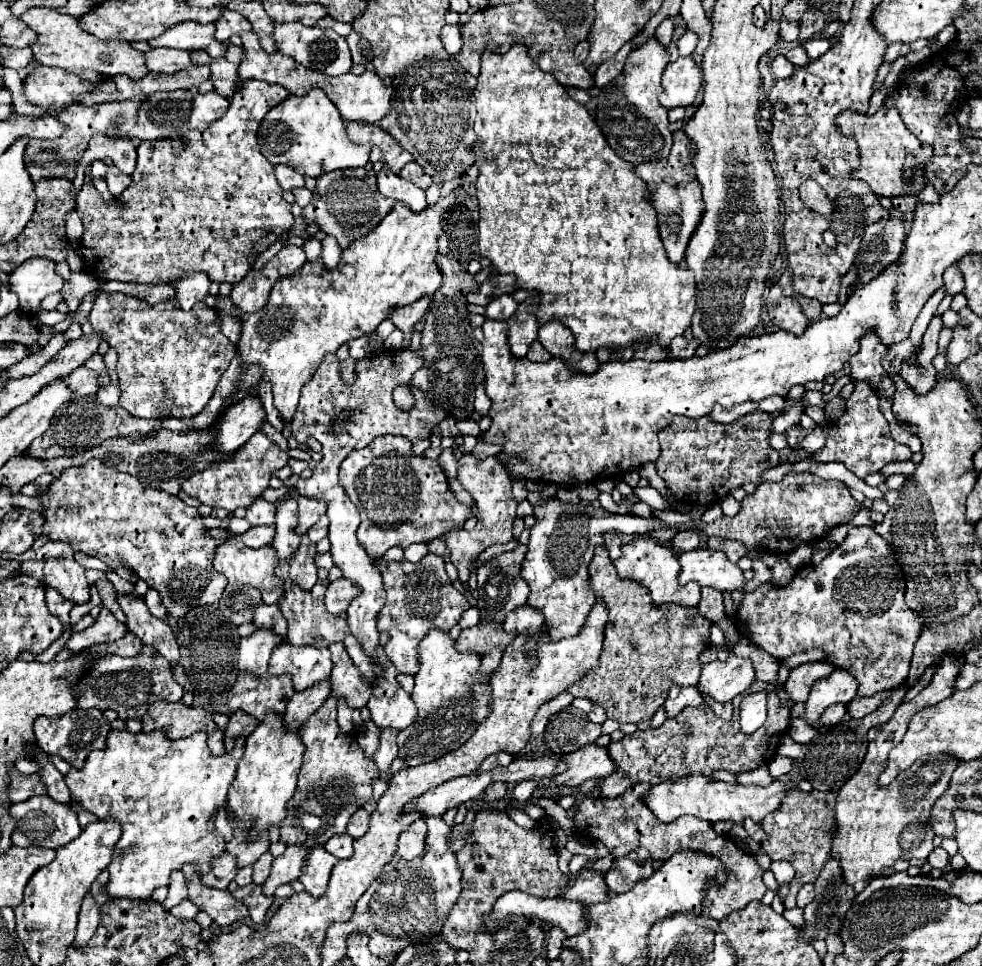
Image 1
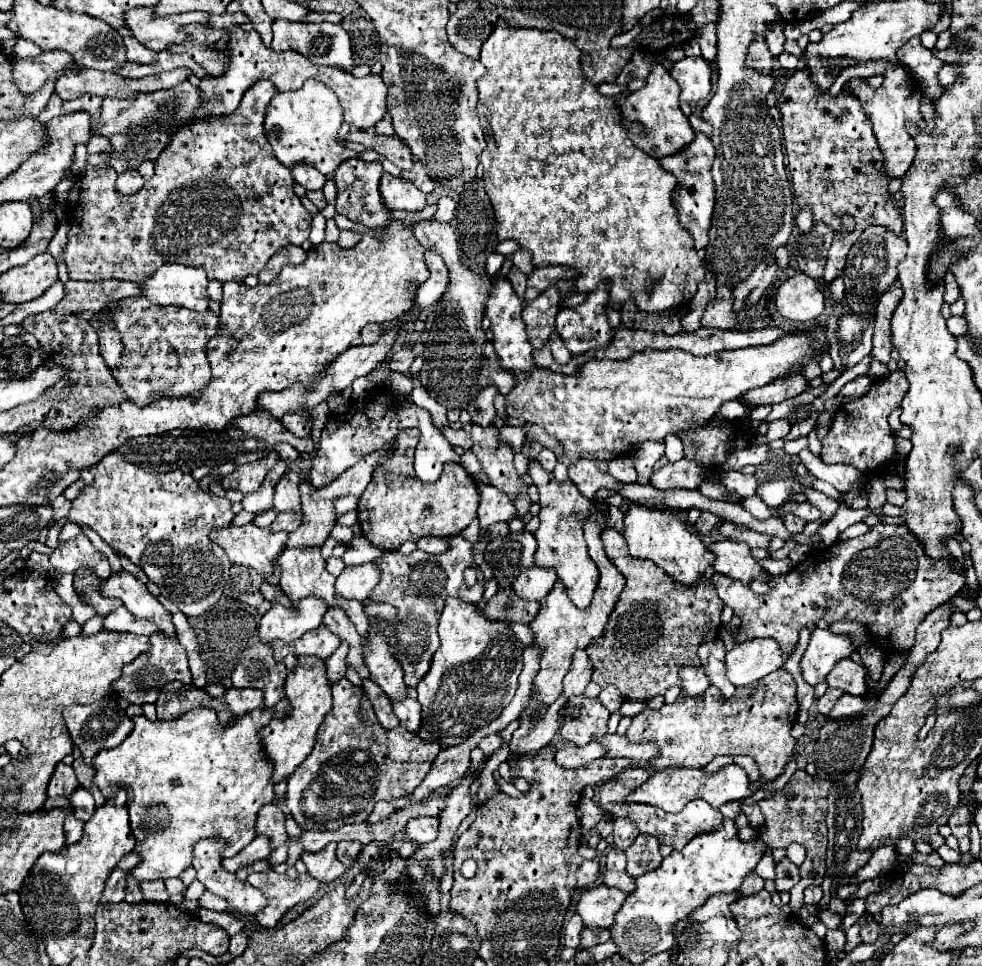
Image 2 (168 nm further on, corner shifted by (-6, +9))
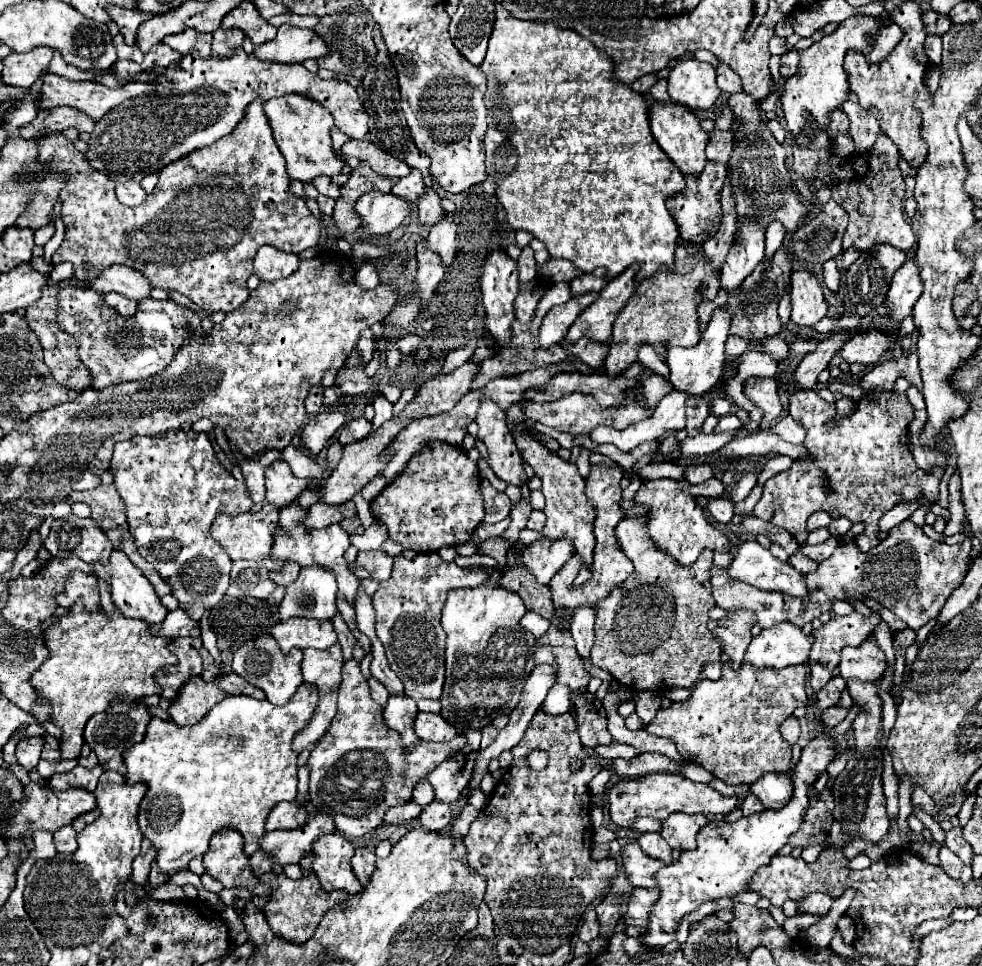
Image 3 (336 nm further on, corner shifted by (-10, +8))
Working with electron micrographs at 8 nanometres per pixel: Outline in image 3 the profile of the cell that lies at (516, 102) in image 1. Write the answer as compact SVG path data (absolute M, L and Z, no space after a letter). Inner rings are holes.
M496 3L494 7L496 7L496 21L490 35L486 59L480 65L480 69L488 77L488 89L484 97L488 109L488 131L484 137L484 145L486 145L486 169L488 175L492 175L498 183L496 197L500 199L500 203L508 213L508 223L514 229L524 229L532 233L536 239L544 241L552 257L574 261L574 265L584 273L592 273L596 267L606 267L608 277L612 279L612 275L620 275L632 263L639 263L640 270L636 274L635 281L641 283L654 275L660 265L673 269L675 251L678 247L678 227L666 209L666 195L674 195L682 191L686 187L686 181L684 175L680 175L678 167L674 167L674 163L664 155L664 151L654 141L650 133L650 121L648 121L650 111L644 97L636 93L630 85L620 83L614 77L614 63L610 61L610 57L604 51L600 51L592 41L584 39L582 35L576 35L576 31L564 31L556 23L520 21L512 17L500 3Z

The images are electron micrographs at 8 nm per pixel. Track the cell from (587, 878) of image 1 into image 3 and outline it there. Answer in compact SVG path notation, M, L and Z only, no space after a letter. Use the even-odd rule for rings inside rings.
M630 843L624 847L622 863L628 873L628 879L636 887L646 887L646 889L656 887L656 873L658 873L658 869L662 869L662 865L666 865L666 863L660 863L658 859L644 855L644 851L640 851L638 843Z

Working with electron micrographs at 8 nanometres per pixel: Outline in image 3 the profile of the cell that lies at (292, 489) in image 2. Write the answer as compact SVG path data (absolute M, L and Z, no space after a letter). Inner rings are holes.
M276 461L266 469L266 501L276 507L286 507L306 487L306 479L294 477L284 461Z

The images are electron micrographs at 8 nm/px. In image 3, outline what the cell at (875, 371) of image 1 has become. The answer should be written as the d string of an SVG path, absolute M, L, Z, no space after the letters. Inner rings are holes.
M908 259L892 277L890 291L886 297L886 305L890 309L892 321L902 321L912 313L916 299L920 297L920 269L916 267L916 259Z

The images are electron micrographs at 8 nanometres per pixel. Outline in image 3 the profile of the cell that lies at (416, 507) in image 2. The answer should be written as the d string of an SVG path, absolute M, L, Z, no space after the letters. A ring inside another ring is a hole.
M432 441L418 451L406 469L372 501L372 513L378 523L388 527L390 539L416 553L466 543L484 519L478 467L462 447Z

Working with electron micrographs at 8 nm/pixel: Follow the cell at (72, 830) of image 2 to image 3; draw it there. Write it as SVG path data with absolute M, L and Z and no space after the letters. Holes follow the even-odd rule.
M72 825L60 827L60 831L54 833L54 843L58 853L74 853L78 849L78 843L76 843L76 831L72 829Z

